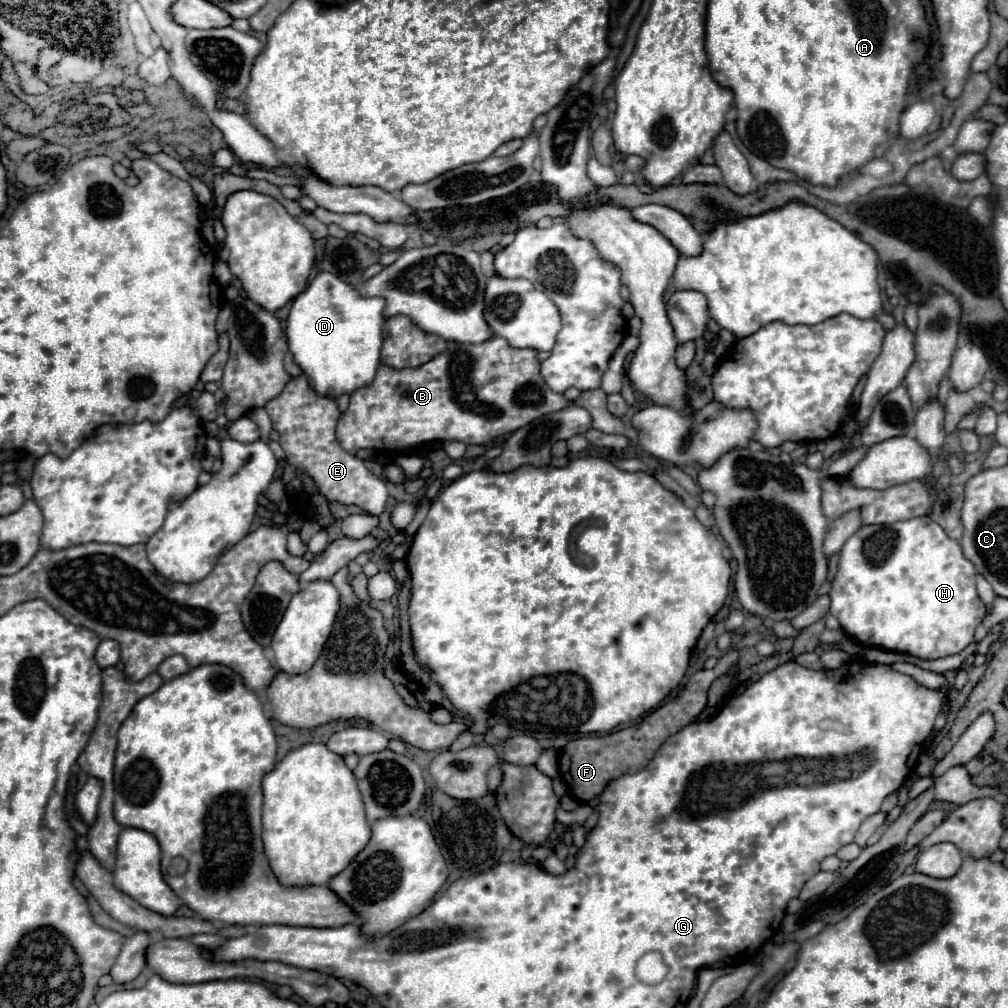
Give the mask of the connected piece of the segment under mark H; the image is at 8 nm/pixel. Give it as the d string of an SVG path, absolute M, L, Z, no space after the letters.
M929 517L893 525L867 525L851 535L839 553L839 567L829 591L829 613L839 619L851 639L865 647L909 653L919 659L941 659L973 643L973 633L985 617L985 605L975 589L975 575L977 571L963 557L959 541L947 537L943 527Z

